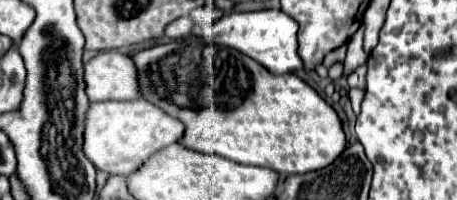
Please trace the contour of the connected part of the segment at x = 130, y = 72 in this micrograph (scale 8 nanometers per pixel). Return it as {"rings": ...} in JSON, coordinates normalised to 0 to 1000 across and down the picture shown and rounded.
{"rings":[[[221,255],[186,315],[186,425],[195,505],[278,505],[304,485],[300,345],[282,275]]]}

